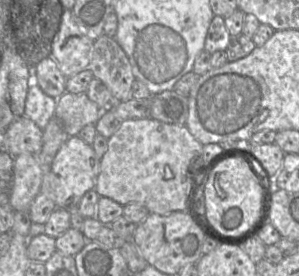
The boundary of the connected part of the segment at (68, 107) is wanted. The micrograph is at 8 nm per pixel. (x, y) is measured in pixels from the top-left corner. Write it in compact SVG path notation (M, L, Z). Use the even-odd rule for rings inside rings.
M65 92L56 101L55 117L69 137L77 136L85 126L95 124L101 114L102 110L86 93Z

